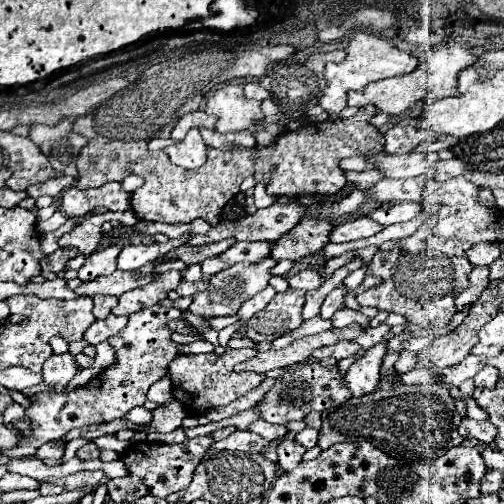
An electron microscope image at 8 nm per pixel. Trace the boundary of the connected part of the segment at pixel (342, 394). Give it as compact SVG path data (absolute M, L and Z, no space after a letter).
M306 365L302 369L286 371L280 375L280 381L266 393L264 401L258 405L260 415L268 423L284 425L292 419L304 419L310 411L326 411L330 407L338 407L340 403L350 399L350 391L346 389L342 377L338 375L338 369L326 369L320 365Z

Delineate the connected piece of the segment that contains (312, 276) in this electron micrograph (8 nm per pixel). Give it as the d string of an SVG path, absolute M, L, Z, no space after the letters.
M300 271L296 275L292 275L288 279L290 283L290 289L302 289L302 291L312 291L316 287L322 285L322 277L318 275L318 271Z

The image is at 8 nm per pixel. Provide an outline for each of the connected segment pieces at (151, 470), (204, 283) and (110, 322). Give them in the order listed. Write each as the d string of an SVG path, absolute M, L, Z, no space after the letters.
M196 437L186 439L180 445L162 445L162 443L149 443L147 441L133 443L123 455L122 460L128 467L129 475L123 479L112 479L106 485L108 495L112 501L134 501L144 495L168 497L170 493L182 491L188 487L192 479L192 471L198 467L200 459L212 445L212 437Z
M184 279L180 282L180 285L176 288L176 292L179 296L192 297L196 292L205 291L209 287L209 279L202 279L198 283L188 282Z
M110 315L102 321L94 321L86 333L84 333L84 339L90 343L90 345L98 345L102 341L108 341L112 335L116 335L122 327L126 325L126 317L116 317L116 315Z

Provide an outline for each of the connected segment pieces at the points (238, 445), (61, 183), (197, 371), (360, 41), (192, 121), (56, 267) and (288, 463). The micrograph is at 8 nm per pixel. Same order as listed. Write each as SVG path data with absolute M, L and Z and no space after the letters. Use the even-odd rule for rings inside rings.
M236 431L236 433L232 433L230 437L215 442L211 446L211 449L217 451L226 450L256 453L256 451L260 451L264 445L266 445L266 441L264 441L260 435L256 435L256 433L252 433L252 431Z
M68 175L52 177L52 179L44 181L44 183L38 183L38 185L28 187L28 189L26 189L26 193L28 193L28 197L34 197L34 199L38 199L40 195L56 197L58 193L62 193L64 189L68 189L70 185L74 185L75 181L74 177L68 177Z
M232 349L232 351L226 351L224 355L216 355L216 353L180 355L176 361L170 363L170 369L168 369L168 375L172 381L172 397L170 399L180 401L184 405L184 409L192 415L236 401L238 397L242 397L250 389L258 387L266 379L266 375L260 375L260 373L234 371L234 365L238 365L246 359L252 359L254 355L256 355L256 349Z
M354 33L352 41L346 47L346 59L342 63L328 63L324 77L328 81L328 89L324 91L320 105L322 109L328 113L330 119L340 119L340 111L346 107L348 101L348 91L362 91L368 83L378 81L378 79L386 79L386 77L396 77L396 75L404 75L414 71L418 65L418 59L398 51L396 47L388 45L384 39L374 37L372 33ZM332 89L332 91L330 91Z
M194 111L194 113L188 113L188 115L184 115L178 123L176 123L176 127L174 127L174 131L172 131L172 139L174 141L180 141L192 127L208 127L208 129L214 129L214 125L216 125L216 119L212 119L210 115L206 115L204 111Z
M56 249L52 255L46 255L46 257L40 261L40 265L42 265L44 271L60 273L60 271L64 269L66 261L72 259L72 257L76 257L76 255L80 255L80 251L76 251L76 249Z
M284 441L278 445L278 465L288 473L292 471L300 461L302 461L302 455L304 455L304 447L298 445L296 441Z

